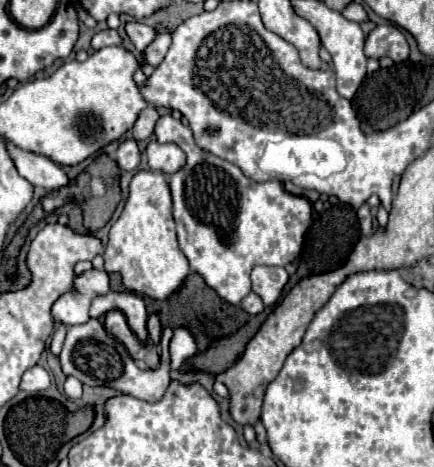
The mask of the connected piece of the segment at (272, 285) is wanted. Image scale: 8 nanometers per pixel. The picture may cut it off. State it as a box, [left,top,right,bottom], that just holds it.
[252,265,288,305]

